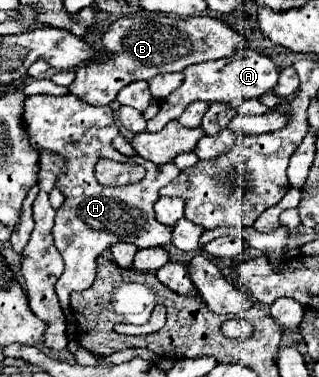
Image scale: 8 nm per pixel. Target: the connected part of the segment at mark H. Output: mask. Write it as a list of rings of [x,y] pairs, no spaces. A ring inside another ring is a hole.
[[[30,95],[24,105],[24,121],[30,135],[30,145],[36,151],[50,151],[64,159],[64,173],[56,179],[56,189],[64,193],[64,203],[56,211],[56,223],[52,227],[54,245],[64,257],[66,269],[60,275],[54,291],[60,299],[64,313],[70,311],[70,293],[84,291],[94,283],[96,257],[118,241],[130,241],[140,249],[166,247],[170,243],[172,229],[162,225],[154,217],[154,203],[158,191],[180,175],[176,163],[154,165],[142,157],[126,157],[112,147],[112,139],[118,135],[114,113],[108,105],[94,107],[76,95]],[[98,159],[114,159],[120,163],[138,163],[146,169],[146,177],[136,185],[104,187],[94,177],[94,165]]]

